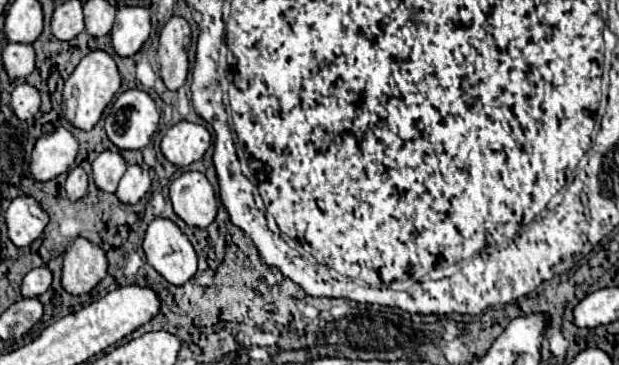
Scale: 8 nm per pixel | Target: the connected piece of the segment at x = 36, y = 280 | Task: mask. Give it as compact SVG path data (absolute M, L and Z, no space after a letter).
M41 266L41 268L33 268L31 272L27 272L27 276L23 278L23 286L21 286L21 294L25 298L37 298L41 296L53 282L51 270Z

